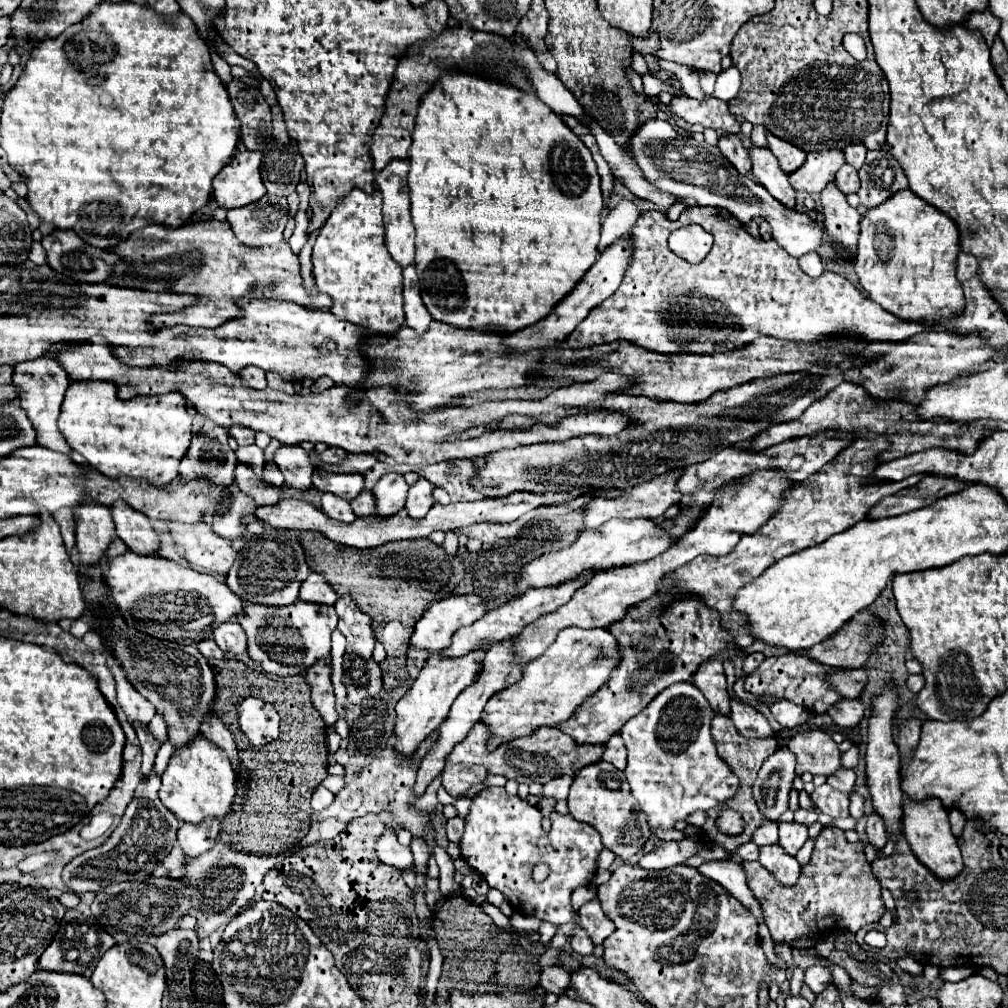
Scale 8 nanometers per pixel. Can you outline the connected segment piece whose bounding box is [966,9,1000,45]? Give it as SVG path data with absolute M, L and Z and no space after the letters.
M988 9L984 13L972 13L970 19L966 21L966 27L968 29L974 29L974 31L980 31L982 37L986 39L988 45L994 43L996 35L998 35L998 29L1000 29L1000 19L996 19Z

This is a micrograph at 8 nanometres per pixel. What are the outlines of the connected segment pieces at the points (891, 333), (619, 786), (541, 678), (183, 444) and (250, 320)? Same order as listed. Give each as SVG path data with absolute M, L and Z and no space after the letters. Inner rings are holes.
M686 207L686 209L680 213L680 219L678 219L676 223L668 221L664 213L648 211L648 213L642 213L642 215L638 217L638 223L636 223L634 229L630 231L630 235L632 235L632 241L634 241L634 243L632 243L632 259L630 259L630 265L628 265L628 269L626 269L626 273L624 273L622 285L616 289L616 293L614 293L612 297L608 297L604 303L600 303L598 307L594 307L594 309L590 311L590 315L574 329L574 333L568 337L568 347L570 347L570 349L582 349L582 347L592 347L592 345L612 343L612 341L624 339L624 341L630 341L630 343L634 343L634 345L638 345L638 347L644 347L644 349L654 351L654 353L664 353L664 355L672 355L672 353L698 353L698 351L706 351L706 349L708 349L708 351L714 351L716 347L722 347L722 345L714 345L714 343L708 343L708 341L706 341L706 343L700 343L700 341L682 341L682 339L674 339L674 337L672 337L672 331L670 331L674 325L682 325L682 323L686 323L686 325L696 325L696 321L700 319L700 311L702 311L702 299L710 299L710 303L718 303L718 307L722 307L722 311L726 311L726 321L728 321L728 319L736 321L736 327L730 327L730 329L736 329L736 331L738 331L738 347L744 347L746 343L752 343L752 341L758 339L760 335L768 335L768 337L776 337L776 339L788 339L788 341L802 341L802 343L824 343L824 341L828 341L828 339L836 339L836 337L848 335L848 337L854 337L854 339L862 339L862 341L872 343L872 341L906 341L906 339L910 339L912 335L918 335L918 333L922 333L922 331L928 329L928 327L922 325L922 323L908 323L908 321L902 321L902 319L894 317L892 313L884 311L878 303L874 303L872 299L868 299L868 297L864 297L860 291L856 291L856 289L852 287L852 283L850 283L846 277L842 277L842 275L824 273L820 279L810 279L810 277L798 267L798 259L796 259L796 257L790 257L782 247L778 247L776 241L754 241L754 237L746 231L746 227L744 227L738 219L734 219L728 211L722 211L722 209L716 209L716 207ZM686 225L702 225L706 231L710 231L710 233L714 235L714 247L712 247L712 251L710 251L704 258L704 261L698 263L698 265L690 265L690 263L686 263L686 261L682 261L681 258L676 257L676 255L668 249L668 243L666 243L668 235L670 235L674 229L686 227Z
M606 761L586 765L574 777L568 793L568 807L574 819L596 827L596 831L602 835L602 845L624 861L640 853L644 843L652 835L644 811L638 807L638 801L630 795L624 773Z
M562 629L556 641L534 661L524 665L522 679L490 699L482 711L482 723L490 731L490 751L510 739L532 735L538 727L558 727L570 719L578 705L606 683L620 661L616 637L606 629Z
M70 383L58 429L96 471L108 477L134 477L164 487L178 477L178 465L192 439L192 417L180 393L120 401L112 383Z
M236 299L234 301L240 307L240 315L222 323L216 328L194 328L185 325L177 325L169 328L157 329L154 337L149 341L149 347L166 348L181 347L180 356L174 359L170 365L180 367L182 363L220 363L228 367L234 375L238 375L244 367L254 365L264 371L278 373L282 379L318 379L322 375L328 375L334 383L344 385L356 385L362 381L362 375L368 371L368 361L358 355L358 343L364 341L365 336L359 332L359 327L347 321L336 319L330 311L306 311L302 305L290 303L290 301L270 301L270 299Z

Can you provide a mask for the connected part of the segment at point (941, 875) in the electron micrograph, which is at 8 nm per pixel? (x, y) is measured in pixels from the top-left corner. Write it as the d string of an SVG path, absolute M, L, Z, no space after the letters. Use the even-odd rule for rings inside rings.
M926 799L922 803L908 801L902 809L904 809L902 833L904 833L912 853L916 855L916 859L924 867L928 867L932 875L938 875L938 879L954 879L954 875L960 875L964 863L962 863L958 841L950 831L948 813L942 807L942 803L938 803L938 799Z

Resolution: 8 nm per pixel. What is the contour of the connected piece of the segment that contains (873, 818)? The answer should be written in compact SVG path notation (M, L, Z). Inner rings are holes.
M870 813L868 815L868 821L866 821L866 841L870 845L874 845L876 849L882 849L888 843L886 825L884 825L884 819L878 813Z

